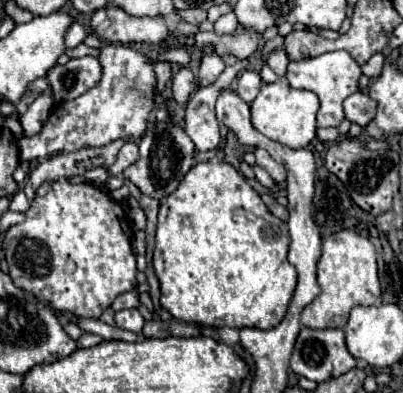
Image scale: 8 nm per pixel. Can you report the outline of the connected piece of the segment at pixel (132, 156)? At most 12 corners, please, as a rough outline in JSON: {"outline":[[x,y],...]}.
{"outline":[[125,142],[117,162],[109,168],[113,176],[139,160],[135,142]]}

